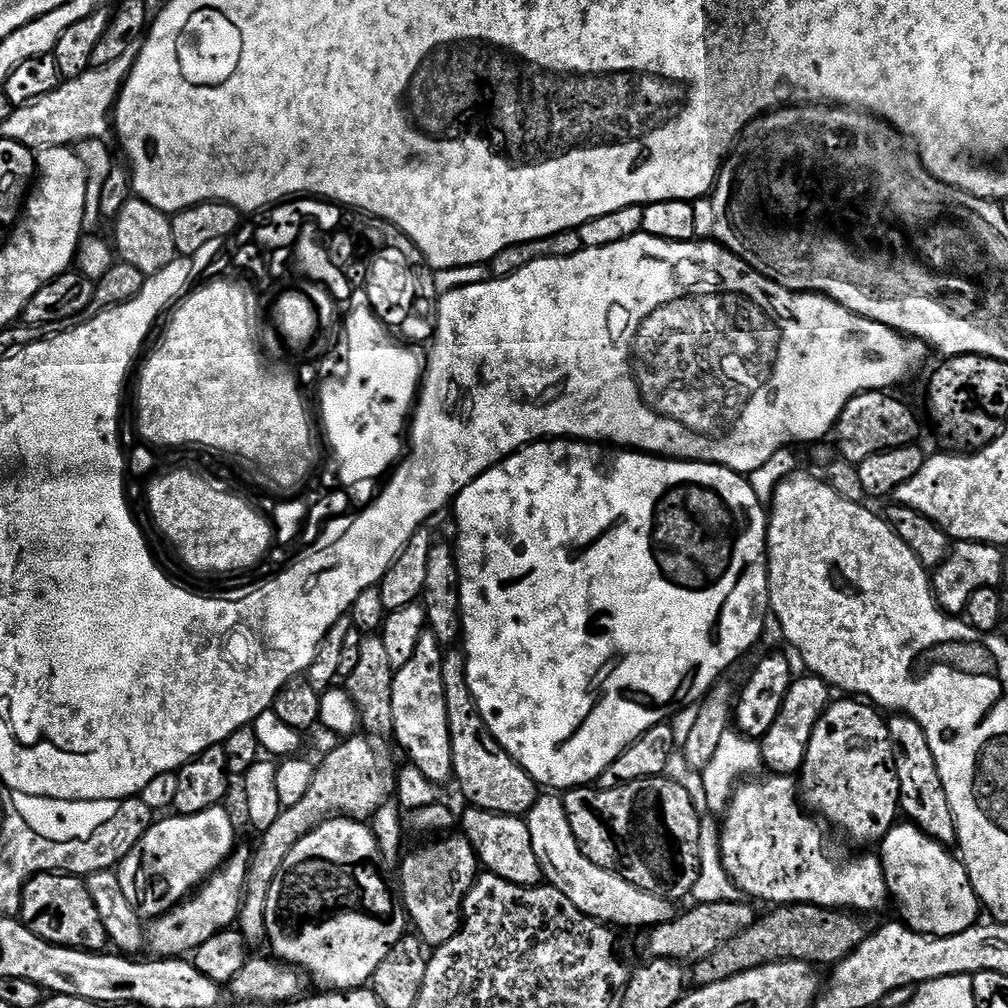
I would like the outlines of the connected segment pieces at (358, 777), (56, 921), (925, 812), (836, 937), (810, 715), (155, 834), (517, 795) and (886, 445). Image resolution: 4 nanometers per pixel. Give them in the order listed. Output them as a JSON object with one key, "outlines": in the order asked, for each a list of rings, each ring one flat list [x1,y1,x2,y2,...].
{"outlines":[[[353,734,341,739,337,743,340,744,337,748,330,749,321,760,318,760,314,782,310,782,306,794,302,794,298,798,298,802,281,807,278,819,272,823,270,830,266,830,259,837,260,846,257,849,255,848,252,855,252,863,248,865,244,901,240,903,240,919,238,921,238,931,243,934,244,941,250,946,263,945,267,941,266,898,270,894,270,886,274,886,274,878,278,874,282,862,286,862,286,854,290,854,290,850,294,846,298,846,300,839,333,818,344,817,361,822,371,821,372,815,389,799,388,786,390,785,391,787,394,782,393,774,391,776,388,773,392,768,392,760,384,753,383,746,375,744,375,742,380,743,368,734]],[[41,872,39,876,33,876,24,887,18,916,35,936,64,948,99,952,110,944,106,926,102,926,102,918,98,916,98,906,94,906,88,885,79,876,59,872]],[[903,714,889,715,887,722,890,742,894,750,896,777,900,787,900,812,908,815,905,817,930,838,934,838,945,846,955,845,954,810,950,810,946,790,942,790,942,778,938,778,938,766,934,763,930,742,926,742,926,730,922,730,922,726,914,722,914,718]],[[786,904,783,906,773,907,768,910,768,913,761,915,757,919,756,923,750,926,750,930,742,930,734,938,730,938,730,942,726,942,726,946,718,946,718,950,714,950,709,956,701,956,695,961,696,964,696,976,694,972,694,980,697,985,703,986,706,984,713,984,714,982,726,982,726,978,734,978,738,974,742,974,746,970,754,970,755,968,761,968,762,966,770,966,771,964,777,964,778,962,786,962,787,960,803,960,805,964,813,966,821,966,820,964,828,964,828,966,834,966,841,960,847,958,861,943,863,943,866,937,866,930,864,930,864,924,859,915,853,914,848,910,837,910,835,908,819,908,813,904]],[[811,674,797,675,793,679,790,690,782,702,780,712,774,718,770,730,766,730,764,739,760,741,763,767,777,776,795,777,804,765,806,750,810,746,810,734,814,734,814,726,818,726,818,718,829,706,830,685,822,678]],[[227,807,202,810,202,814,168,814,157,819,134,850,118,865,122,891,141,917,155,918,187,900,213,872,228,861,237,847,236,828]],[[448,650,442,662,442,686,446,686,446,714,450,726,450,746,452,747,452,775,462,784,462,791,469,805,498,814,527,817,538,795,536,781,498,746,490,734,486,722,482,722,476,700,470,694,467,659,460,650]],[[891,391,860,392,842,410,834,425,834,444,839,455,852,464,861,464,870,454,917,443,920,424,908,404,903,404]]]}

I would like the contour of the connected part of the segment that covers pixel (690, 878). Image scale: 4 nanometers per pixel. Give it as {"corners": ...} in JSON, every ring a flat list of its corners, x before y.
{"corners":[[667,775,647,776,613,788,569,788,563,793,562,799,566,806,570,830,574,830,574,838,582,854,586,854,590,862,626,878,626,882,647,892,656,892,669,898,687,897,698,880,701,813,696,812,696,804,692,801,691,794,678,781,668,779]]}

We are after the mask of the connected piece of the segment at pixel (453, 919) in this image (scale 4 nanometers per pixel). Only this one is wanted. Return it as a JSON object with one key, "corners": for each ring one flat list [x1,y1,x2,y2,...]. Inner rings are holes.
{"corners":[[448,834,443,838,433,840,436,840,433,844,424,844,421,848,414,849,409,856,407,853,403,857,402,863,399,865,401,868,400,880,398,876,398,892,402,897,405,913,411,927,414,929,415,935,419,936,429,949,435,950,446,942,450,942,450,938,454,938,454,934,460,929,464,895,472,888,472,884,476,881,482,865,476,859,474,846,463,834]]}

